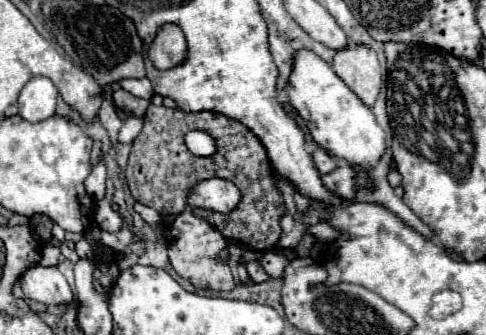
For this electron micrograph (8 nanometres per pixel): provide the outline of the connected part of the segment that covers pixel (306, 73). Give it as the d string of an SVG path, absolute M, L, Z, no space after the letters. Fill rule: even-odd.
M309 49L293 57L293 73L285 85L291 107L305 121L311 137L333 157L349 161L357 169L357 187L365 187L363 169L375 165L385 153L385 131L379 127L373 111L337 77L329 63L321 61Z

